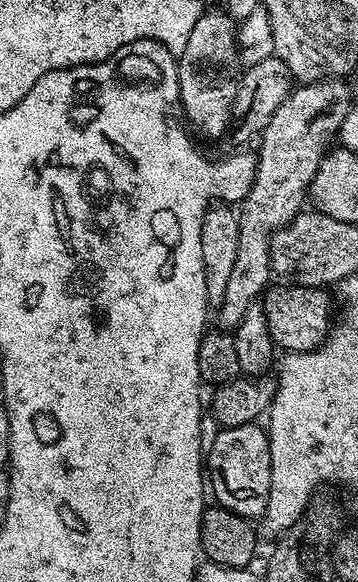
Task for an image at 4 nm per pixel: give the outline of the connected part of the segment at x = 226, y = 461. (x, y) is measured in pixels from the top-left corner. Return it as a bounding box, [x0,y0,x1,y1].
[206,422,270,517]

